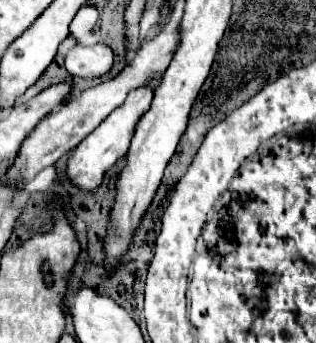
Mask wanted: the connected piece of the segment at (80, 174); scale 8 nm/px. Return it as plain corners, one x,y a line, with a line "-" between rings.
161,77
159,79
153,79
149,81
147,85
139,87
139,89
133,89
129,95
127,95
127,101
115,109
93,133
89,133
71,153
69,161
67,161
67,179
79,187
81,191
97,191
103,183
103,175
121,159
127,155
129,151
129,143
131,143
131,137
135,133
135,127
139,123
139,119
147,113
147,109
151,107
151,101
153,101
153,91
155,87
159,85

